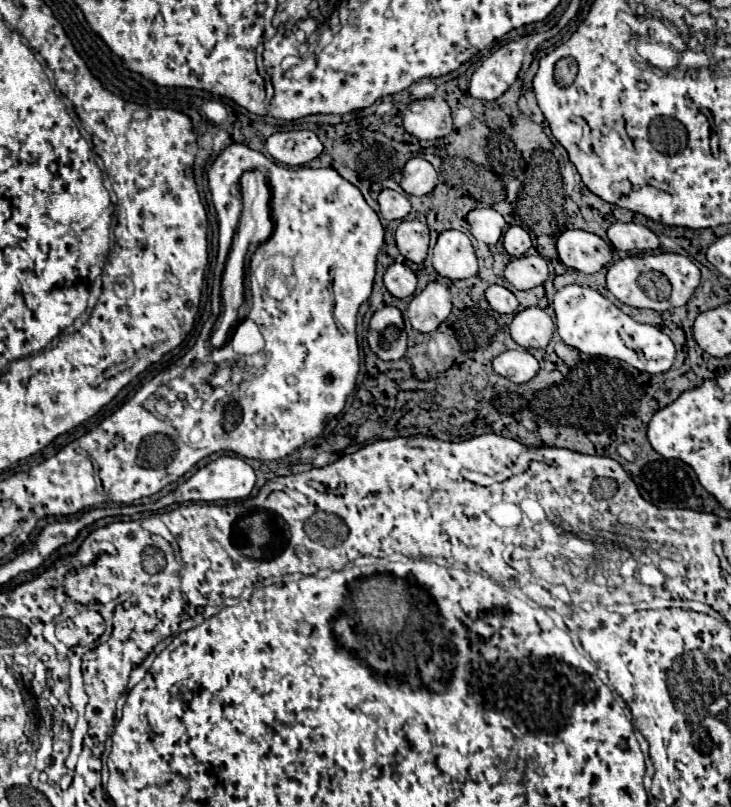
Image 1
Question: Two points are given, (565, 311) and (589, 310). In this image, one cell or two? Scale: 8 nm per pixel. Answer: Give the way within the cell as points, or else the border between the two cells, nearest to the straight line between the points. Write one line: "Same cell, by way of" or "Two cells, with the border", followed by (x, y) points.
Same cell, by way of (577, 308)

